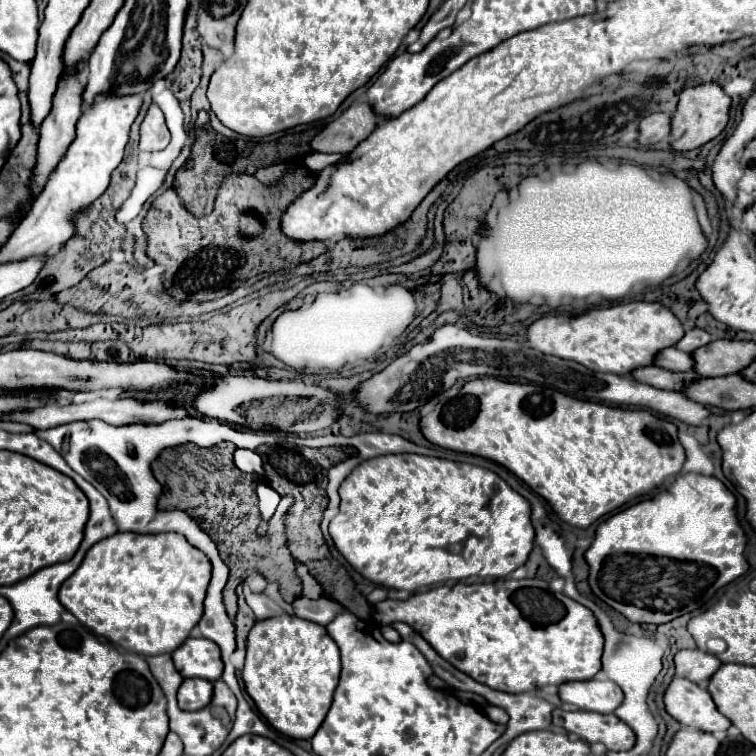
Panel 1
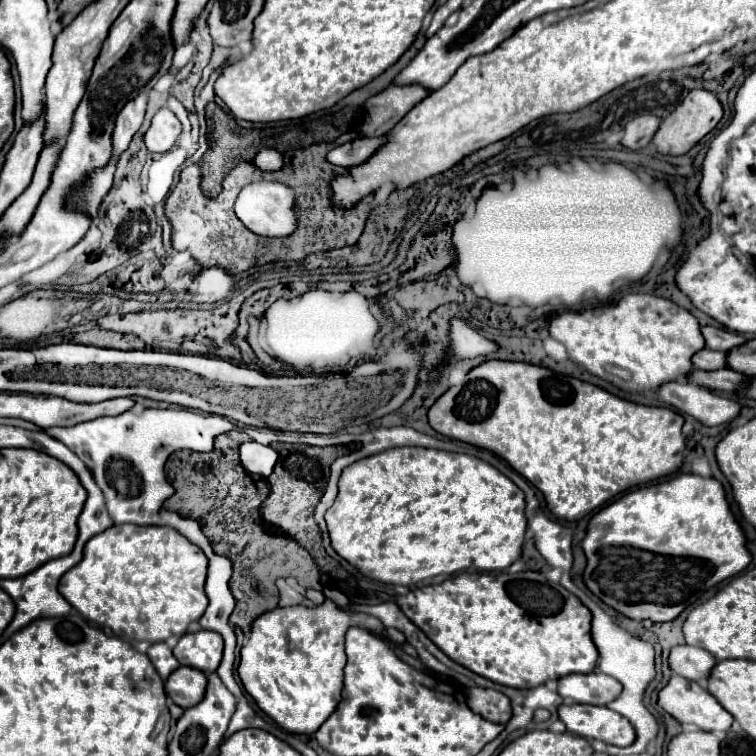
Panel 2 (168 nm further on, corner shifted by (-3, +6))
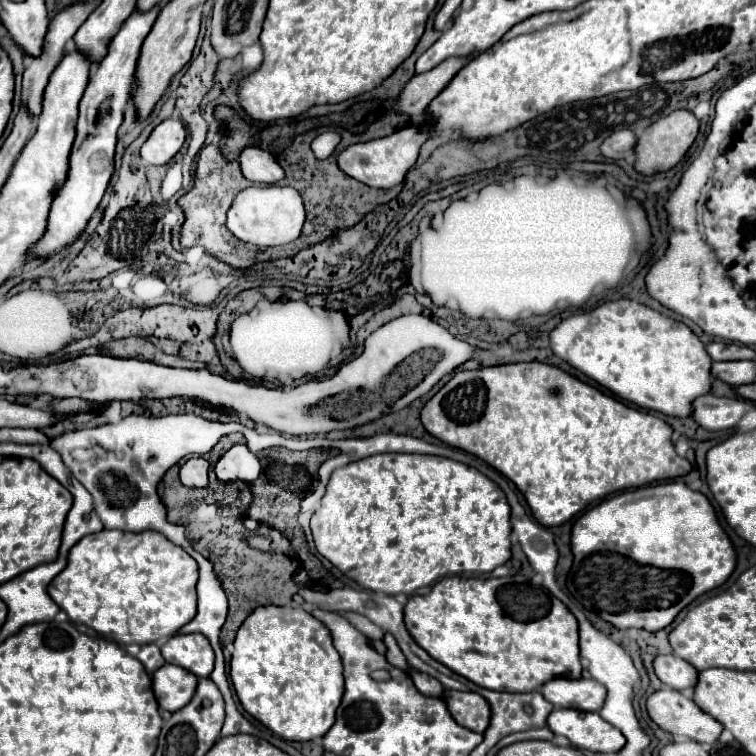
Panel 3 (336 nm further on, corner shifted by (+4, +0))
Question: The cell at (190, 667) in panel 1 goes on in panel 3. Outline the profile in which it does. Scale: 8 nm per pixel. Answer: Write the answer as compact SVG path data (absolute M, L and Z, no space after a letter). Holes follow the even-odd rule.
M173 635L161 653L167 663L179 665L197 677L209 677L213 671L215 653L205 635Z

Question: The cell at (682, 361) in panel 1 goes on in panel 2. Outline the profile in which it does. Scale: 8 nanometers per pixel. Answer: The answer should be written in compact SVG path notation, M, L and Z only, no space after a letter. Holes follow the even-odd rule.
M702 349L700 353L694 355L694 367L702 371L716 371L716 369L726 369L726 353L722 351L712 351L712 349Z

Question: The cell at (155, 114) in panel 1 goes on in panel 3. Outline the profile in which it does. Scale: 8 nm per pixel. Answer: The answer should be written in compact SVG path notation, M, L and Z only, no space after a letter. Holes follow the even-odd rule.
M165 119L141 147L141 159L149 165L167 165L185 141L185 127L179 121Z

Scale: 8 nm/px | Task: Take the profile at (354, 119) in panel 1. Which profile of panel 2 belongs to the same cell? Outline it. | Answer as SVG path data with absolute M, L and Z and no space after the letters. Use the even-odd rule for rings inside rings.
M392 85L366 103L366 119L360 131L366 137L386 135L414 105L426 97L422 85Z

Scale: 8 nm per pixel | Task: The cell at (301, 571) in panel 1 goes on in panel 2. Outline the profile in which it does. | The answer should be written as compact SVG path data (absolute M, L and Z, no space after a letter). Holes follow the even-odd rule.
M325 598L322 605L316 607L276 607L272 611L262 613L252 623L252 633L248 643L240 651L240 665L238 675L242 679L244 689L252 695L256 705L270 715L280 727L292 733L316 733L320 725L334 713L336 705L342 699L344 687L344 667L346 667L346 653L344 653L344 635L348 627L364 627L376 637L386 643L392 643L386 635L386 627L372 615L364 613L346 613L334 605L334 601Z

